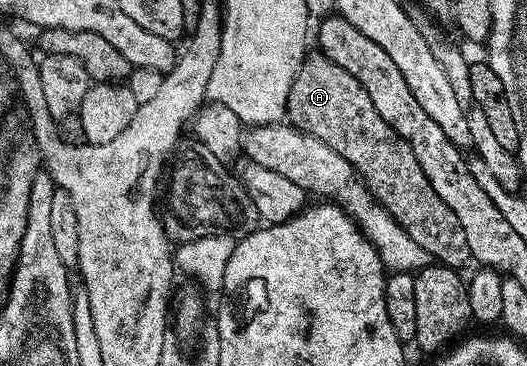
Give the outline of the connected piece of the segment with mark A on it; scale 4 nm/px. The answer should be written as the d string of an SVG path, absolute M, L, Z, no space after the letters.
M320 51L310 52L289 88L287 121L294 129L300 129L302 133L309 133L315 139L327 143L331 151L339 151L343 159L351 162L366 187L372 191L375 200L400 223L403 231L411 235L411 239L415 239L415 243L419 243L419 247L423 247L423 251L429 253L434 262L450 267L470 264L467 235L463 235L463 227L459 227L459 219L455 219L455 211L451 211L451 207L447 207L447 203L443 203L443 199L435 195L435 187L431 187L427 175L423 175L423 167L419 167L419 159L415 159L415 151L411 151L409 144L382 119L379 111L375 111L375 103L371 103L371 95L363 91L363 83L359 83L355 75L343 71L339 63L327 59Z

